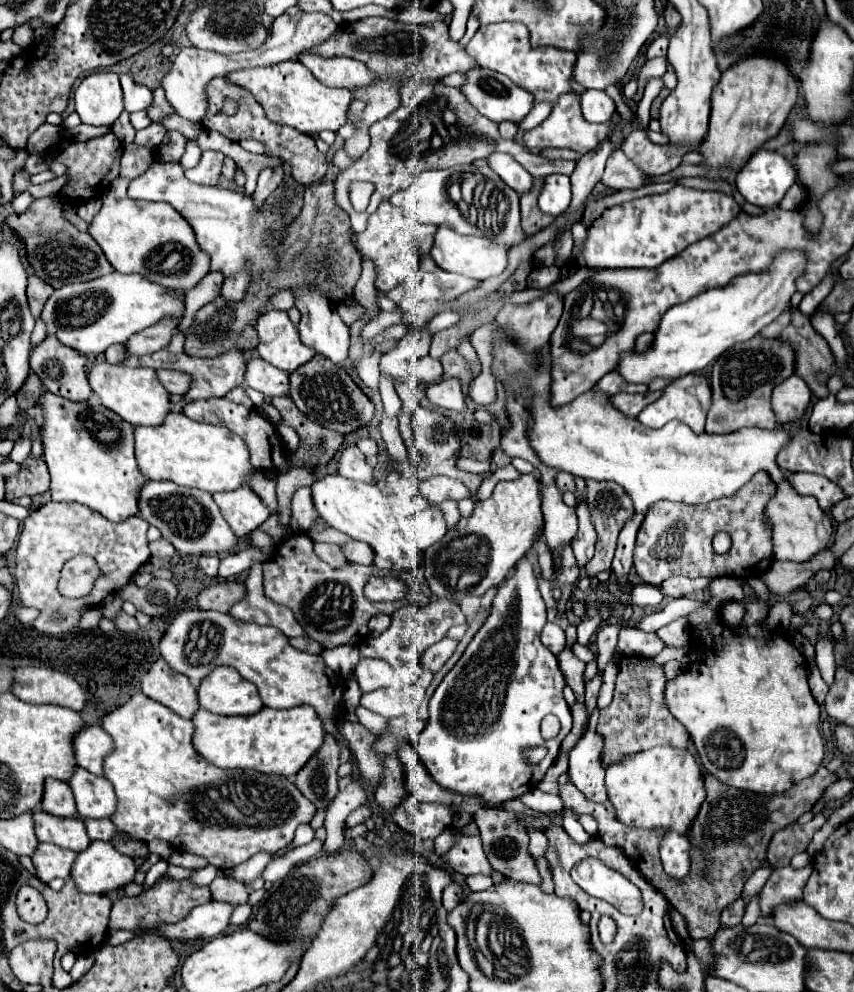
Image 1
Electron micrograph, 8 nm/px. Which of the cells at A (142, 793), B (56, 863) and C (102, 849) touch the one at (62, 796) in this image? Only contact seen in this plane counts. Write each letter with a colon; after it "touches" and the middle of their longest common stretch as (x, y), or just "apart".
A: apart
B: apart
C: apart

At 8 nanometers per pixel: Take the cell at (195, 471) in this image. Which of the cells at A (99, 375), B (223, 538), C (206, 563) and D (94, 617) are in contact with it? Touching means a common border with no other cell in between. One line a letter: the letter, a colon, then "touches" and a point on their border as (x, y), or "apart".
A: touches (157, 425)
B: touches (181, 485)
C: apart
D: apart

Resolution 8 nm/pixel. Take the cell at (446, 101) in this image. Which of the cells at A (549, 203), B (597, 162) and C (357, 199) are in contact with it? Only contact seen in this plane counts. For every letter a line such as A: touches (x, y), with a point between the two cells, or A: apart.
A: touches (556, 173)
B: touches (574, 169)
C: touches (370, 196)

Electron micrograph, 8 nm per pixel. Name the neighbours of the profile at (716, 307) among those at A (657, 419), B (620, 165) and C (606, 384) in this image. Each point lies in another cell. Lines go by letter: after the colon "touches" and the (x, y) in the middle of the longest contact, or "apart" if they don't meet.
A: touches (689, 373)
B: apart
C: touches (627, 381)

